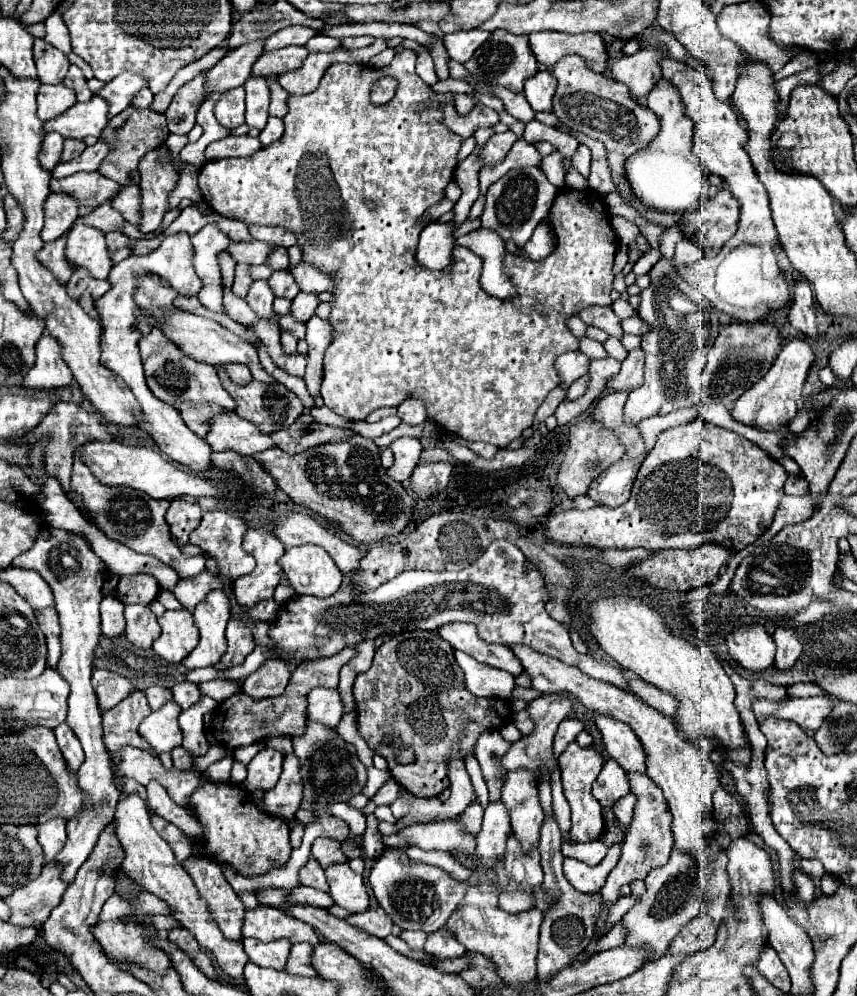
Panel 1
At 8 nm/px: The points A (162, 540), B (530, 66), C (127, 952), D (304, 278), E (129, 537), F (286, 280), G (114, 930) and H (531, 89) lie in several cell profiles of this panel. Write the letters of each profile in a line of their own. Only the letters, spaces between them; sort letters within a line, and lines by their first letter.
A E
B
C G
D
F
H

